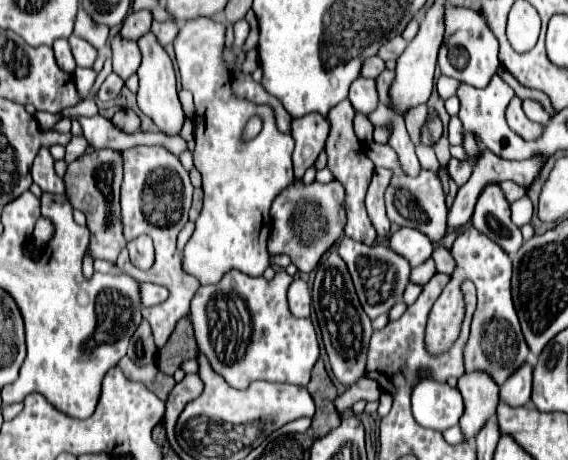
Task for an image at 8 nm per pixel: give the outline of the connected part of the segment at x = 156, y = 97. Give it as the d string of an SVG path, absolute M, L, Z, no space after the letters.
M147 32L147 34L143 34L139 38L139 48L141 48L141 54L143 54L143 62L141 62L139 70L137 70L137 74L139 74L137 104L139 104L143 114L153 118L153 122L161 128L161 132L177 134L181 124L183 124L185 114L183 114L181 102L177 98L177 76L175 76L173 60L169 58L169 54L159 44L159 40L157 40L157 36L153 32Z

